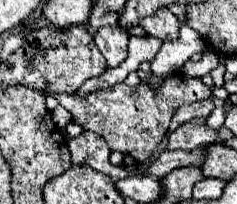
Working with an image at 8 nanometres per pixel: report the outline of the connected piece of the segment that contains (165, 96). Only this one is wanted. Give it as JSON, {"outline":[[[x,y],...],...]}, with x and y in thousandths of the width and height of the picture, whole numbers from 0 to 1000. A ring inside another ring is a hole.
{"outline":[[[743,363],[700,382],[667,431],[641,431],[599,392],[574,431],[549,431],[515,402],[473,431],[388,451],[363,480],[321,480],[304,461],[228,461],[228,480],[304,559],[304,588],[321,608],[338,608],[354,637],[422,657],[464,735],[549,755],[574,794],[608,804],[616,784],[633,784],[658,716],[692,676],[734,549],[759,520],[861,490],[886,461],[895,431],[878,431],[852,392],[802,382],[785,363]]]}

